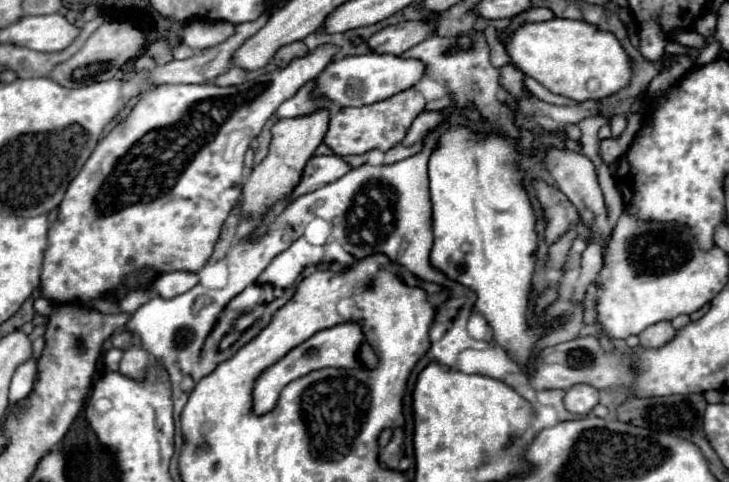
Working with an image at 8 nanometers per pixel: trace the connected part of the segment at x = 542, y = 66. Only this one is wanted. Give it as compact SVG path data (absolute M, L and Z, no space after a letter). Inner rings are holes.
M554 18L548 22L520 26L506 46L512 62L528 76L538 80L554 94L562 94L576 102L602 100L626 88L634 78L632 60L620 40L598 26L584 20Z

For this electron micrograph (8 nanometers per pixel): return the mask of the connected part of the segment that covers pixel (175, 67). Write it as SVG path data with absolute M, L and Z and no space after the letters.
M262 14L258 20L250 24L240 24L236 34L230 36L226 42L206 48L202 54L196 54L186 60L172 60L164 66L158 66L148 72L148 82L152 84L204 84L212 82L214 76L226 72L230 68L230 56L242 40L250 38L262 24L266 24L268 14Z

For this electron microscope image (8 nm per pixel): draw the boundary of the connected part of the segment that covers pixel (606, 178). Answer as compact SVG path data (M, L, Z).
M602 164L600 170L598 170L598 184L600 184L602 194L604 194L604 202L606 202L606 210L608 210L608 220L616 222L622 216L622 212L624 212L624 204L622 204L622 196L618 192L618 188L614 186L612 174L610 174L606 164Z

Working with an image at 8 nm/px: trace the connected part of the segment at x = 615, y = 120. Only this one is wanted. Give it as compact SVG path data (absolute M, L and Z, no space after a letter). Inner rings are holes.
M614 114L610 118L610 126L612 126L612 138L618 138L626 128L626 114Z

